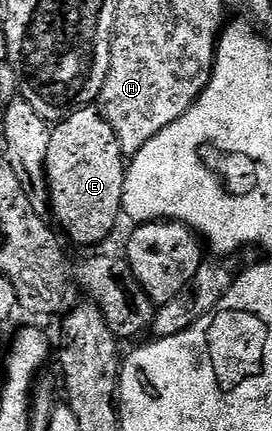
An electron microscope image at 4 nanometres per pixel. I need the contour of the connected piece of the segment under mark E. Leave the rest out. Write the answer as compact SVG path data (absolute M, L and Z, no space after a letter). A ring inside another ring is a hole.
M94 105L81 106L78 110L72 110L66 118L54 123L51 139L49 140L49 152L47 153L47 197L49 199L49 210L59 221L58 229L64 235L68 234L79 246L95 246L98 242L103 242L115 230L119 218L123 214L123 189L125 188L125 176L127 175L127 166L121 152L121 144L117 144L117 136L113 136L113 128L109 128L109 120L103 118L102 113Z

